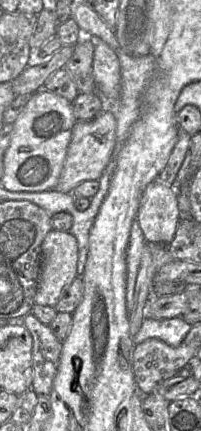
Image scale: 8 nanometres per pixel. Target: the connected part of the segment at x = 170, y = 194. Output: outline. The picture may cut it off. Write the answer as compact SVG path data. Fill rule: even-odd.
M151 182L141 196L136 219L147 243L168 245L181 219L178 190Z

